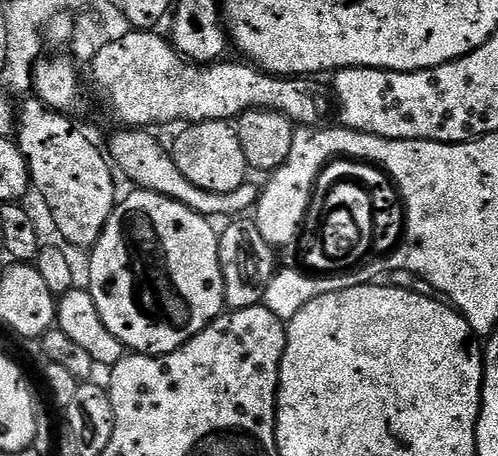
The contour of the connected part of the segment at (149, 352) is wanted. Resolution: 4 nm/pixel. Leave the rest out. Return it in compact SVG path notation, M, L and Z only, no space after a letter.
M132 190L128 197L121 199L110 214L98 242L90 249L90 286L87 292L94 298L94 306L98 306L98 314L102 314L102 322L106 322L106 330L123 342L125 349L145 356L165 356L178 350L190 338L194 338L206 326L210 326L225 311L224 279L220 265L220 237L217 229L212 229L213 221L206 216L200 216L194 210L182 206L182 202L166 198L157 192Z

